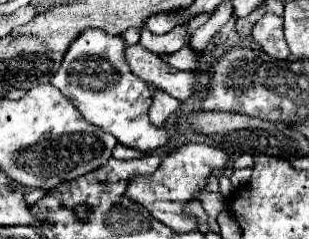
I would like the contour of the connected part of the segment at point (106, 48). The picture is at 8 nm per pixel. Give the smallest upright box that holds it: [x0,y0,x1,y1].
[51,29,175,153]

